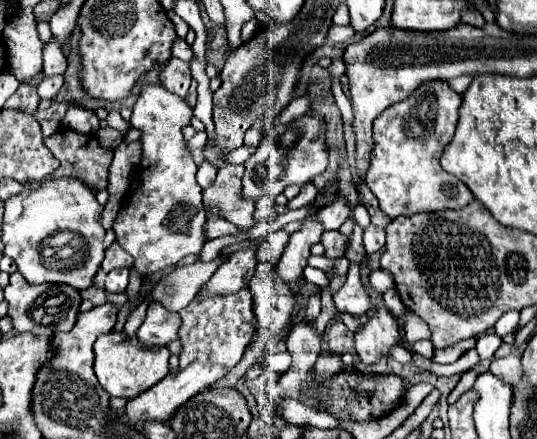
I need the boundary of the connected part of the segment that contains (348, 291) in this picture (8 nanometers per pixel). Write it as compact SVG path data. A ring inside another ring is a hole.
M358 264L350 266L344 286L334 292L334 304L336 304L338 312L350 312L356 316L368 312L374 306L364 290L364 286L362 286Z

